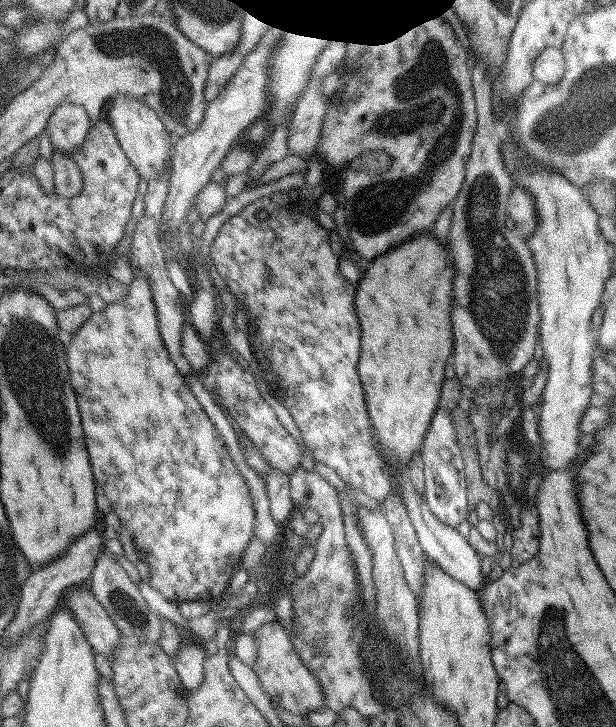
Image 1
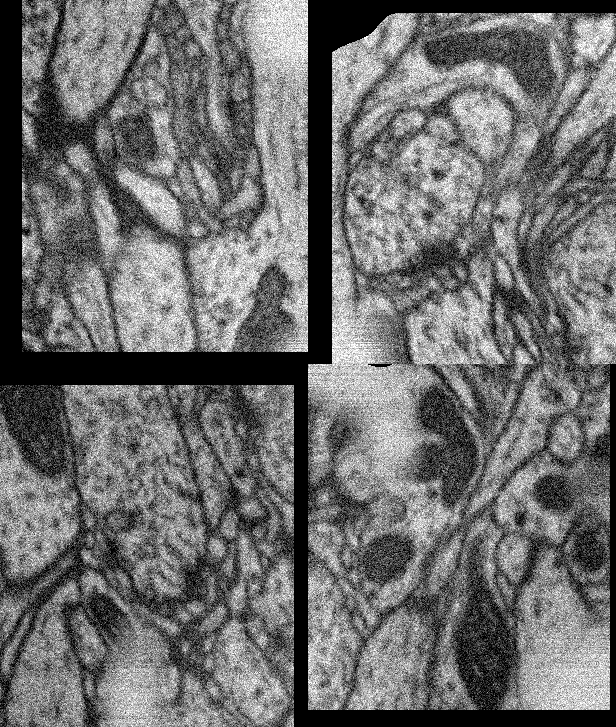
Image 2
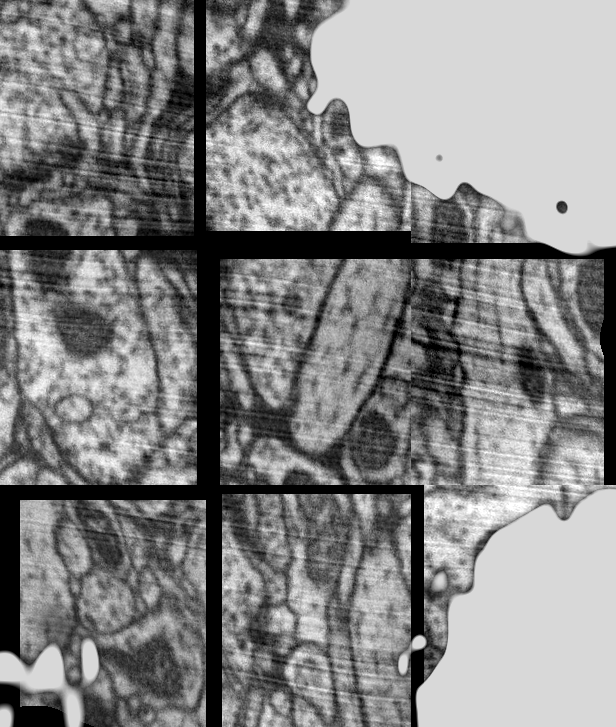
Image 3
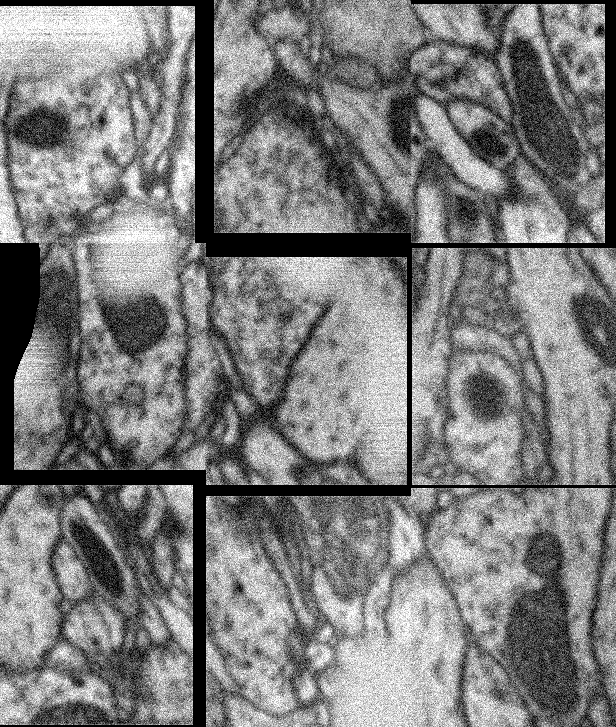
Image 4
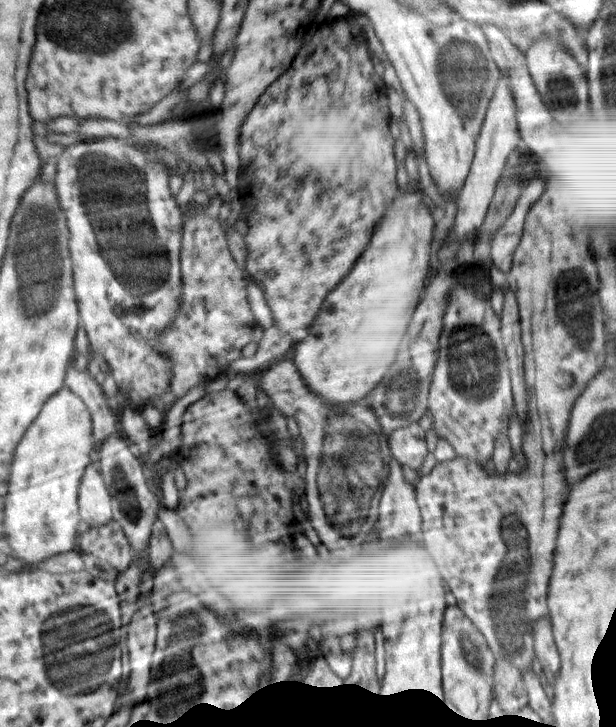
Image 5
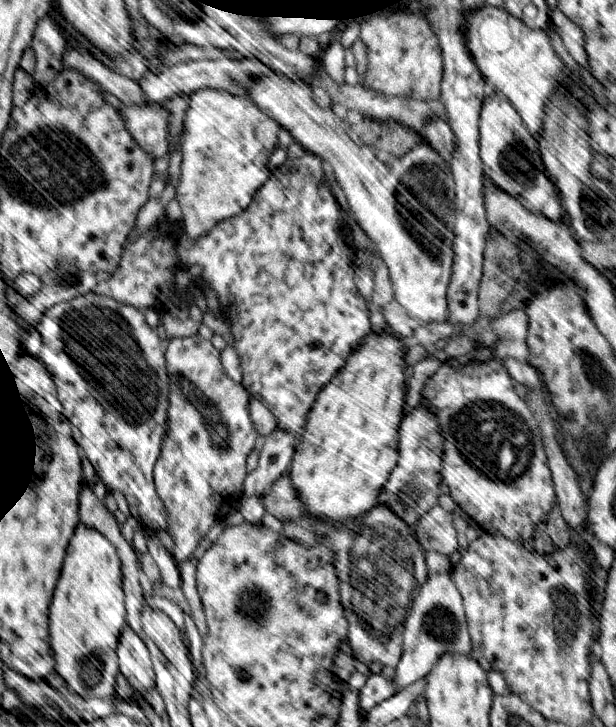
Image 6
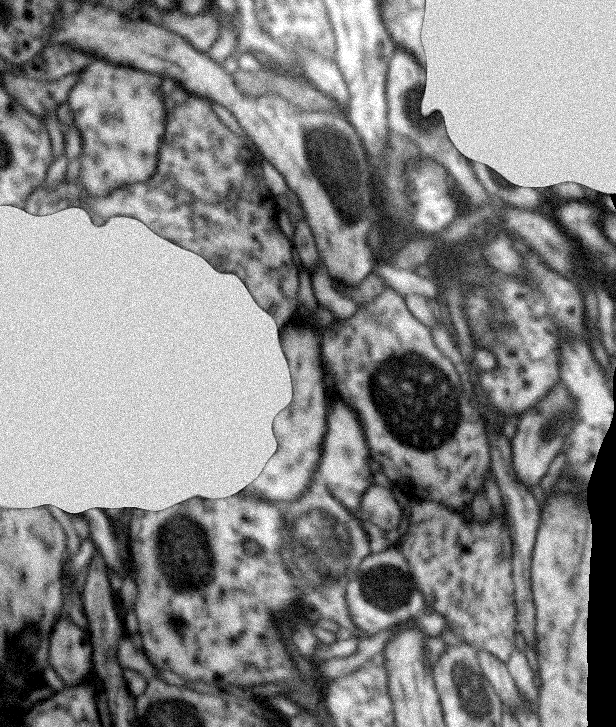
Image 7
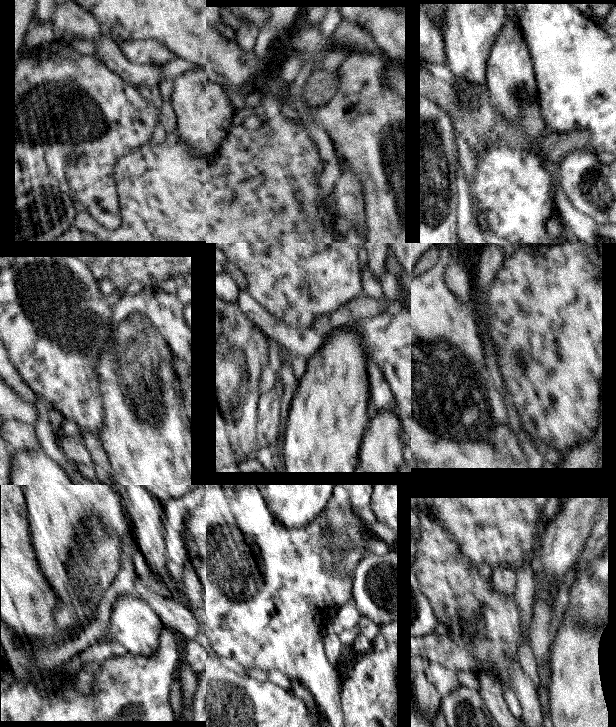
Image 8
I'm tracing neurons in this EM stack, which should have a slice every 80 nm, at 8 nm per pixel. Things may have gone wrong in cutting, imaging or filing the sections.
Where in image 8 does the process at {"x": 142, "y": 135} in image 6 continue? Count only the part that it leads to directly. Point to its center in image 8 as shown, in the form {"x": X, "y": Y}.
{"x": 109, "y": 52}

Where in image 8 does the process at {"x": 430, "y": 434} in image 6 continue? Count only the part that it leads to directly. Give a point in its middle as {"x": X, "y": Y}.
{"x": 380, "y": 456}

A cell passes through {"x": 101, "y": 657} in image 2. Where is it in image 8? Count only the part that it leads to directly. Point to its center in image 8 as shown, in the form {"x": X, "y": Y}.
{"x": 136, "y": 627}

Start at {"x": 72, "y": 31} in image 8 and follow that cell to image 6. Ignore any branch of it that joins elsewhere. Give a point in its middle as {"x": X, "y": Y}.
{"x": 126, "y": 89}

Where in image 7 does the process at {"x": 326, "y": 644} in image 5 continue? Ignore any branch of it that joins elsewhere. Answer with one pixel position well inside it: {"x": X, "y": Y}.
{"x": 360, "y": 705}

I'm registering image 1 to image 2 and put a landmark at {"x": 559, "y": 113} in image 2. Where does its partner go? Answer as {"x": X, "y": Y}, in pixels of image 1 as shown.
{"x": 197, "y": 113}

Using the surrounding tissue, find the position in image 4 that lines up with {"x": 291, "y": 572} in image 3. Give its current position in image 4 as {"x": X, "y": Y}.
{"x": 318, "y": 576}

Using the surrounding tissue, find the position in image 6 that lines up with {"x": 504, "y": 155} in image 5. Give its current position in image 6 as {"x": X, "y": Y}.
{"x": 480, "y": 256}

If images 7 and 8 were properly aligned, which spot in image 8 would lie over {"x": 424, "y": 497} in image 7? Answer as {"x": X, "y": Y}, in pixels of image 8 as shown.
{"x": 440, "y": 518}

